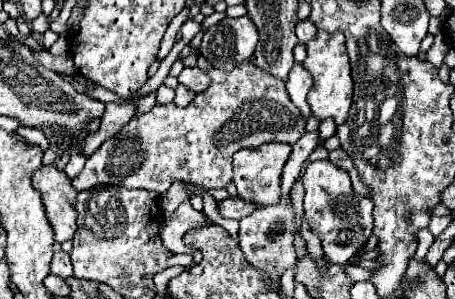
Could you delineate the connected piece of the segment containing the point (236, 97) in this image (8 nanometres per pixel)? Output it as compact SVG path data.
M200 56L198 66L210 72L212 84L206 92L196 94L196 98L186 106L180 108L176 104L156 104L150 112L138 114L130 118L126 126L112 138L108 138L88 160L84 170L72 180L76 190L88 190L100 184L116 184L126 188L142 188L156 194L164 194L176 180L210 188L226 188L232 180L232 154L238 148L256 148L266 142L286 142L296 144L306 134L306 118L302 112L290 102L290 96L284 88L284 82L274 78L272 74L260 70L250 60L244 60L230 72L216 70L208 66L208 62Z

